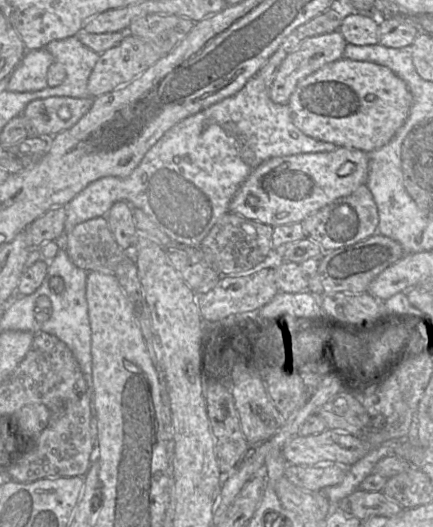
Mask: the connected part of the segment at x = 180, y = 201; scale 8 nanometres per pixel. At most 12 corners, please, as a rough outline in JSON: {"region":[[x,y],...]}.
{"region":[[259,75],[165,132],[128,177],[63,206],[115,202],[199,248],[250,173],[331,152]]}

